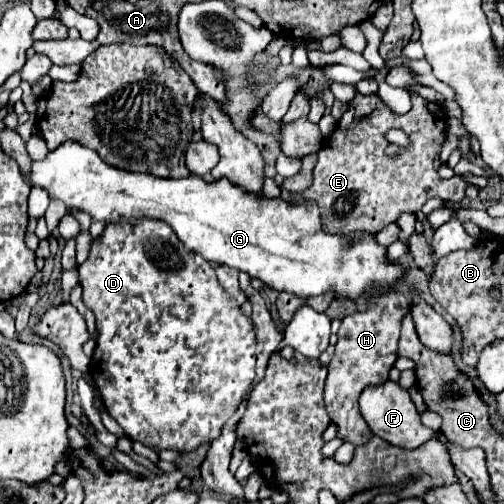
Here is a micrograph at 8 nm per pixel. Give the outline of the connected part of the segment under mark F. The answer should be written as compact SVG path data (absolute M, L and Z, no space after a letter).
M388 380L382 386L366 388L360 396L360 412L362 412L364 420L368 422L370 430L376 436L380 436L382 440L390 442L392 446L414 450L432 438L439 439L446 447L450 444L442 432L432 432L430 428L426 428L420 422L420 414L418 414L414 402L410 400L410 394L404 388L400 388L396 382Z

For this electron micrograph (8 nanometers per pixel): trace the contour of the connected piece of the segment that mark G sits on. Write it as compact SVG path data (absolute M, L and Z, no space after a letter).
M64 142L58 150L50 152L44 160L32 162L30 180L34 186L44 186L52 200L54 198L62 200L68 208L78 208L82 212L88 212L92 218L102 220L106 224L118 222L122 218L144 218L144 216L164 220L166 224L170 224L176 236L190 250L202 254L208 262L224 264L240 272L246 272L248 276L262 280L264 284L272 286L278 292L290 292L302 298L310 298L310 296L318 296L328 290L334 290L338 298L356 300L358 296L368 294L376 286L390 288L404 278L402 266L388 262L386 248L376 244L374 238L364 234L354 244L346 246L346 238L326 234L322 230L318 206L314 206L314 202L290 206L284 200L258 198L234 186L226 178L208 184L196 174L188 178L180 178L180 180L152 178L150 174L130 174L102 162L102 158L94 150L82 144Z

